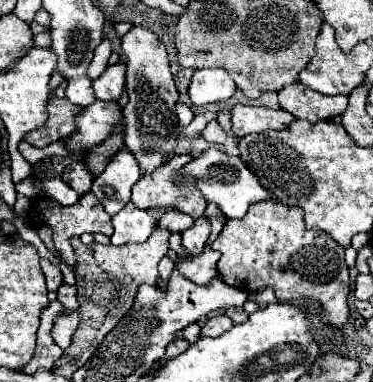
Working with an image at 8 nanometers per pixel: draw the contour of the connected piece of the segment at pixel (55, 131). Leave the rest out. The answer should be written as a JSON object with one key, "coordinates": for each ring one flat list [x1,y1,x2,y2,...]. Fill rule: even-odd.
{"coordinates":[[52,96,48,102,48,122,40,130,32,130,24,136,26,142,30,142,36,148,44,148,50,142,68,138,68,134,76,132,76,116,80,114,80,106,74,106,68,98]]}

